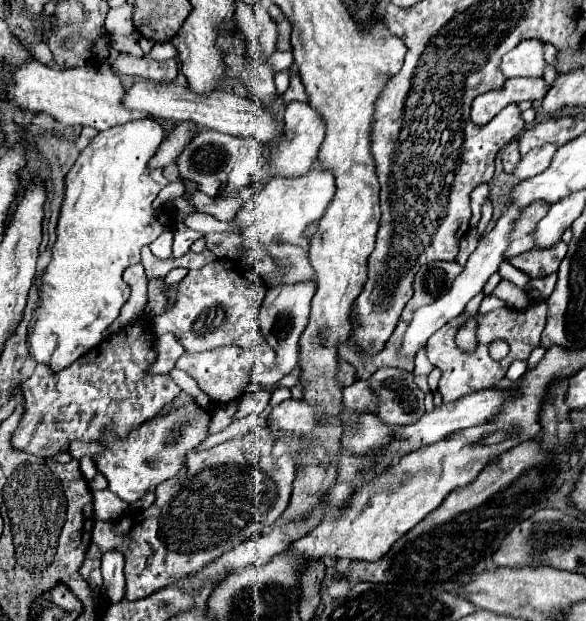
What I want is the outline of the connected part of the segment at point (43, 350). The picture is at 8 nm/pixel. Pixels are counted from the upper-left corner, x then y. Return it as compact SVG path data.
M144 118L144 120L132 120L132 122L126 122L122 126L114 126L106 132L98 132L96 138L80 152L76 164L72 166L72 170L66 174L66 196L64 196L64 202L62 202L62 208L60 208L60 218L58 218L58 226L56 226L56 242L52 246L52 260L48 262L48 266L44 268L42 272L42 278L40 278L40 288L38 288L38 306L34 310L34 326L30 330L30 336L28 336L28 348L34 356L34 360L38 364L46 364L52 372L60 372L64 368L68 368L76 358L84 356L88 350L92 350L94 346L100 344L100 340L104 338L106 330L110 328L110 324L118 318L120 314L120 308L126 304L128 296L130 296L130 288L126 286L126 282L122 280L122 272L132 266L132 264L138 264L140 262L140 250L142 246L146 244L152 244L162 232L166 230L172 230L172 214L168 214L168 210L164 208L154 208L152 202L156 200L158 192L168 184L168 180L164 180L164 174L160 168L152 168L148 166L150 158L156 154L158 146L162 144L164 140L164 130L162 126L156 122L156 120L150 120L150 118Z

